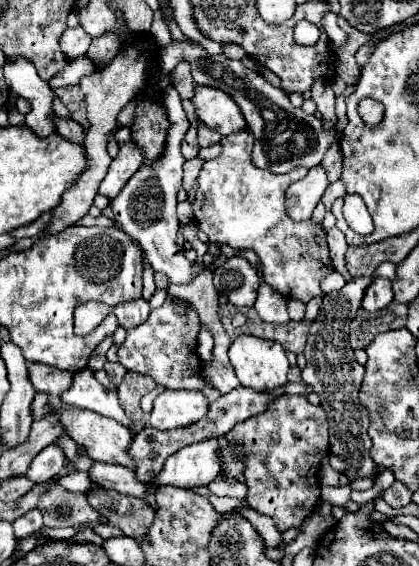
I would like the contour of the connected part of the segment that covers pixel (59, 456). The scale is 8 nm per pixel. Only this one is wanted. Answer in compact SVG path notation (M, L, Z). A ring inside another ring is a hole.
M51 445L45 447L33 461L31 467L27 471L27 479L31 479L35 485L41 483L49 483L51 479L55 479L63 467L65 467L65 459L63 459L63 451L59 451L59 447Z

